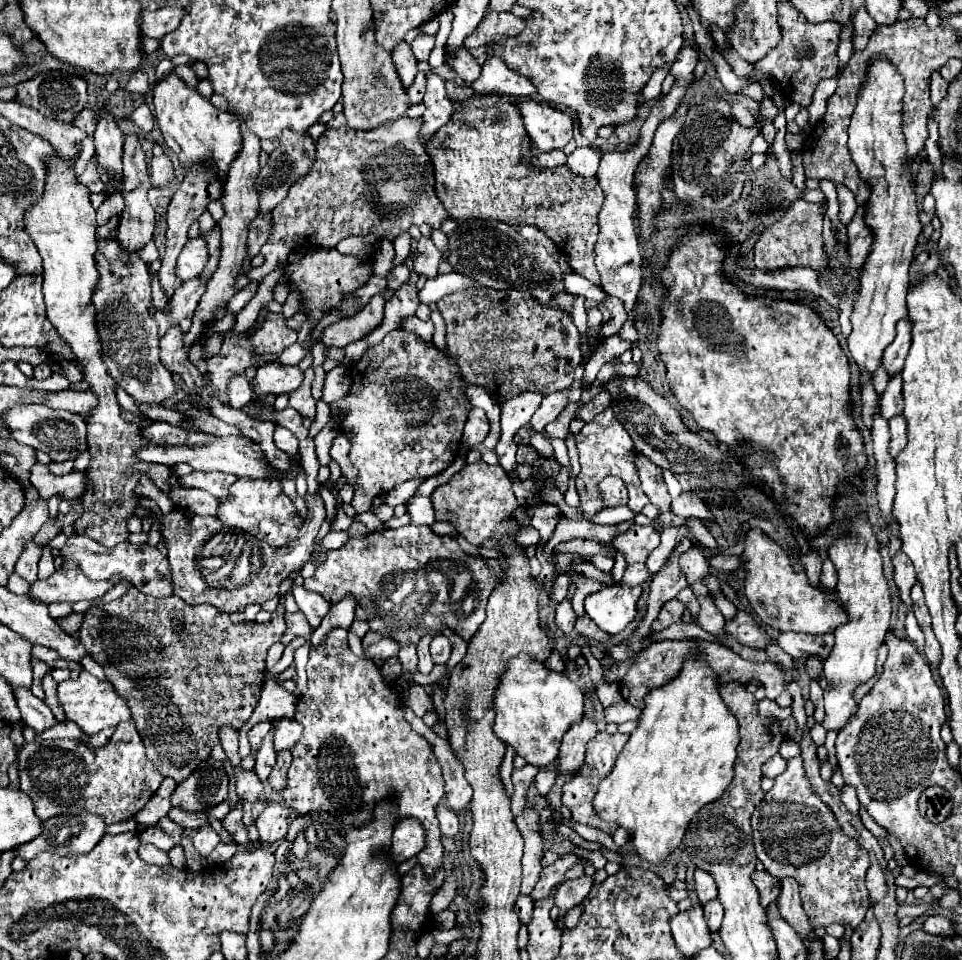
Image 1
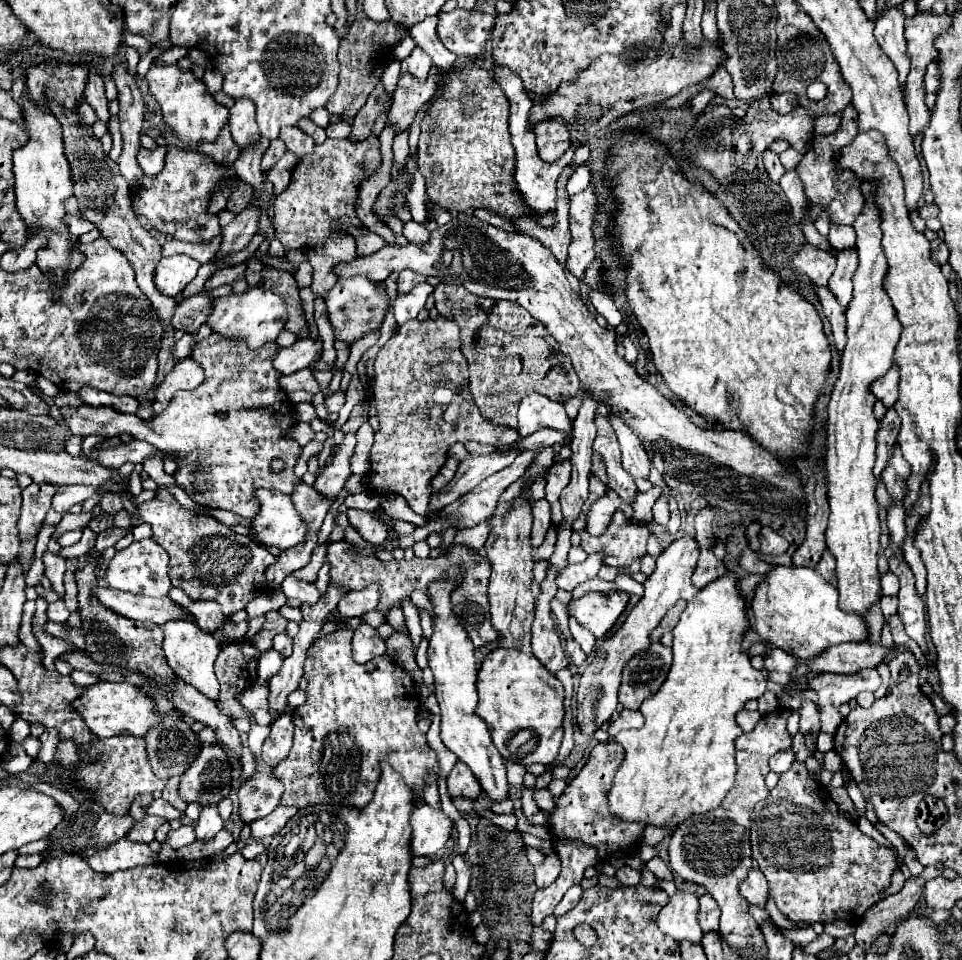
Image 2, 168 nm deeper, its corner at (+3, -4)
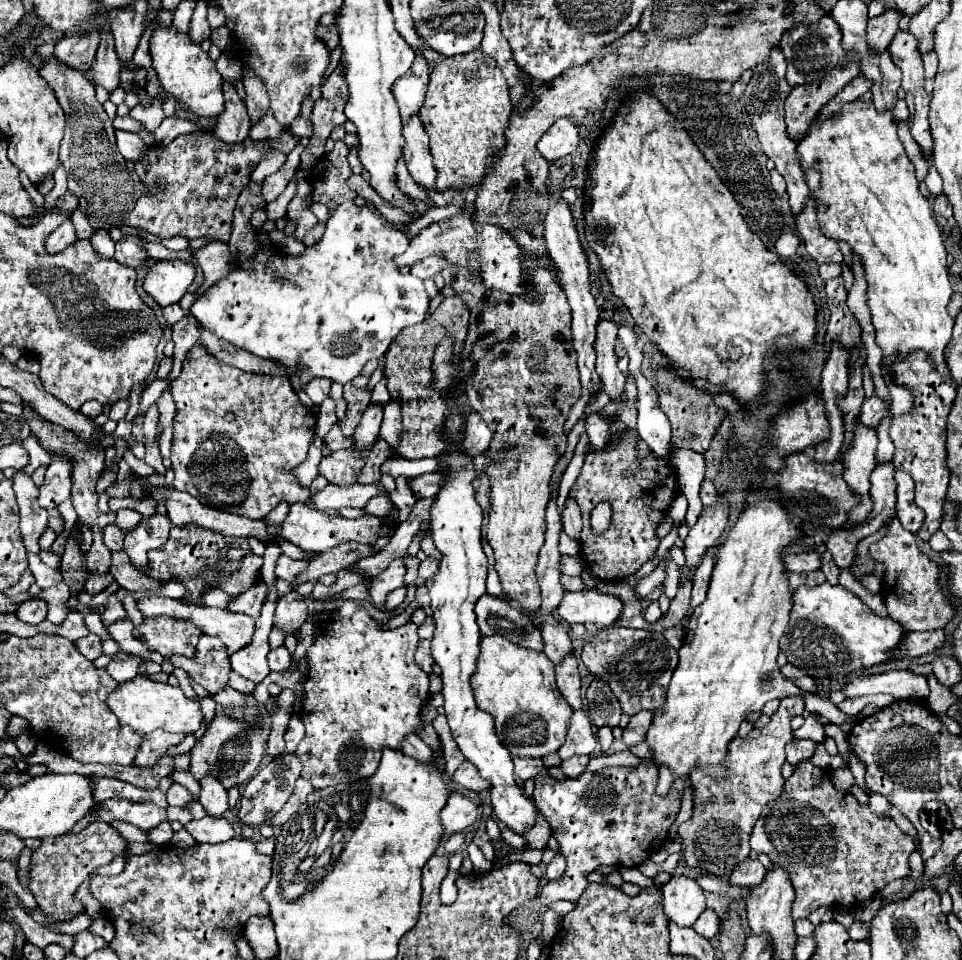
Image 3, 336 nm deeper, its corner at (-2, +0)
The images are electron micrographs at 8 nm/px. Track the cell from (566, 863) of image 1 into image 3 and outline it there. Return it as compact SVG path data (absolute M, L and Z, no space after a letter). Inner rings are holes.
M557 853L557 855L551 859L551 863L547 863L545 879L547 879L547 881L555 881L555 879L559 879L559 877L563 875L563 871L565 871L565 857L563 857L561 853Z

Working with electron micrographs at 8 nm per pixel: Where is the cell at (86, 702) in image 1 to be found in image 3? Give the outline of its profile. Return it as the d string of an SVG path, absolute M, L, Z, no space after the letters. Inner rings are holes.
M137 675L131 681L119 683L117 689L107 695L109 709L117 715L121 725L129 725L133 731L145 735L155 729L163 731L183 731L183 733L195 733L203 721L201 707L197 701L191 701L185 697L181 687L171 687L165 683L157 683L149 677Z

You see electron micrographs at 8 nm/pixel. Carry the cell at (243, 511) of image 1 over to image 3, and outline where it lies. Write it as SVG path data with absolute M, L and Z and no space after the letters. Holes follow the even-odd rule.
M293 503L289 505L289 513L285 517L285 521L281 523L281 537L297 547L301 547L303 551L329 551L339 543L345 541L355 541L355 543L375 543L375 537L379 533L393 533L393 527L389 523L383 523L383 519L373 517L373 515L365 515L361 519L345 519L345 517L331 517L323 511L311 509L305 503Z

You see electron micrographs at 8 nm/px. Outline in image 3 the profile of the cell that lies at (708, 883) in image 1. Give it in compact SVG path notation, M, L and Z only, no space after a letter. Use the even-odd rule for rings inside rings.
M707 907L701 915L699 915L699 919L695 921L695 925L693 925L693 929L699 933L699 935L703 935L705 939L713 939L717 933L719 933L719 915L711 909L711 907Z

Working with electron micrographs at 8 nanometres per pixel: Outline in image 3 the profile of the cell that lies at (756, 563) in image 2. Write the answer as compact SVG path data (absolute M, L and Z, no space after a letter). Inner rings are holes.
M799 553L799 555L787 555L783 557L783 565L787 571L815 571L819 569L821 561L819 561L819 553Z

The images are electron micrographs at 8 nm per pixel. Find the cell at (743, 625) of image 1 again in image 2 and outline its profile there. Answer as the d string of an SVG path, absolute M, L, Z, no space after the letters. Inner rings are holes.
M772 647L772 649L768 651L768 655L764 657L764 667L766 667L768 671L794 673L794 669L796 669L796 661L794 661L788 653L782 653L782 649Z

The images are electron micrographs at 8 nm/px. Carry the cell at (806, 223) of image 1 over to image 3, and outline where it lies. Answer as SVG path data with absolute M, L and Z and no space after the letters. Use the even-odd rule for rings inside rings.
M821 263L819 265L819 275L823 281L831 279L831 277L837 277L841 273L841 265L839 263Z

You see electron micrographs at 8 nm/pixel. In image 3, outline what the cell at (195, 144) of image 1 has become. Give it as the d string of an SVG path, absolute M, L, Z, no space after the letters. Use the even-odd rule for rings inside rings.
M173 27L155 29L149 51L151 51L153 69L157 73L157 79L169 95L173 95L181 105L185 105L197 117L211 119L223 113L225 109L223 79L217 73L215 63L209 59L207 51L203 51L199 45L193 45L189 41L189 35L177 33Z

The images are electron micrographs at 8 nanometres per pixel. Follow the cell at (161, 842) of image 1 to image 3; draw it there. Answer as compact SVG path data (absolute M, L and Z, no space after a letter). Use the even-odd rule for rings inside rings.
M213 817L193 819L191 823L185 825L185 831L189 831L197 843L221 843L235 835L233 827L225 819Z

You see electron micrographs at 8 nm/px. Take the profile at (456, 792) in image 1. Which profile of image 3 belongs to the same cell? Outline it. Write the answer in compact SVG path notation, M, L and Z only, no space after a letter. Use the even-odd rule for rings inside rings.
M463 761L463 763L459 765L459 769L453 773L453 781L455 781L457 785L461 785L461 787L465 787L465 789L471 789L471 791L477 791L477 793L489 789L489 781L481 779L479 771L477 771L475 765L471 765L469 761Z

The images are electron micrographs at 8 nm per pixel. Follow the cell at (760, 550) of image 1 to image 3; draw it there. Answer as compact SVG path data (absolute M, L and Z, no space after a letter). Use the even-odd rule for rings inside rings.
M825 581L823 585L801 585L793 591L793 609L789 629L781 637L781 651L787 655L787 661L805 671L811 677L833 677L833 675L847 675L861 667L881 665L887 661L887 651L897 647L903 639L905 631L897 625L891 617L875 615L857 595L847 591L841 585L831 585Z

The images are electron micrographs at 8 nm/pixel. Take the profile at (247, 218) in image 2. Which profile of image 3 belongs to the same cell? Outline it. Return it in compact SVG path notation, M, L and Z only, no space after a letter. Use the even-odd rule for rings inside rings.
M297 143L295 149L287 155L287 161L281 165L281 169L279 169L277 173L269 175L269 177L261 183L261 199L263 199L265 203L275 201L275 199L285 191L287 183L291 181L291 177L295 175L297 167L299 167L299 155L303 153L303 149L305 149L305 147L303 147L301 143Z

